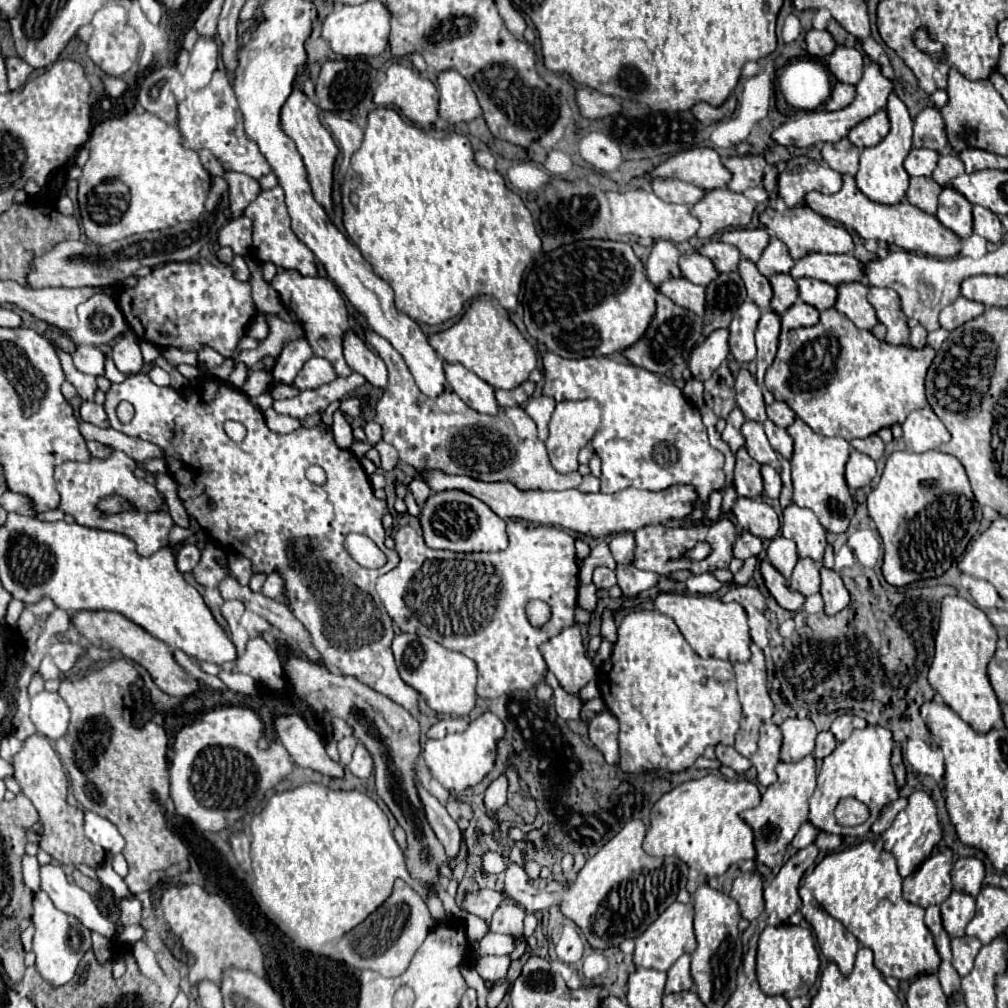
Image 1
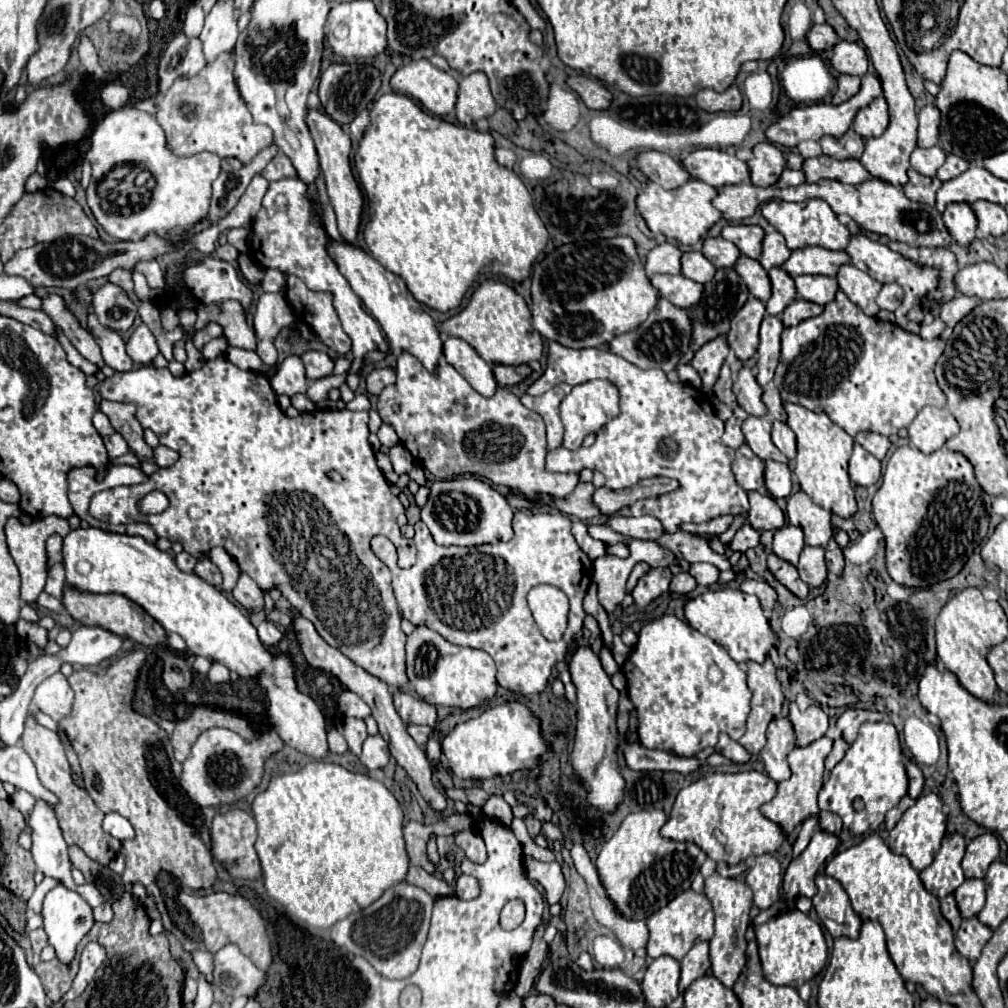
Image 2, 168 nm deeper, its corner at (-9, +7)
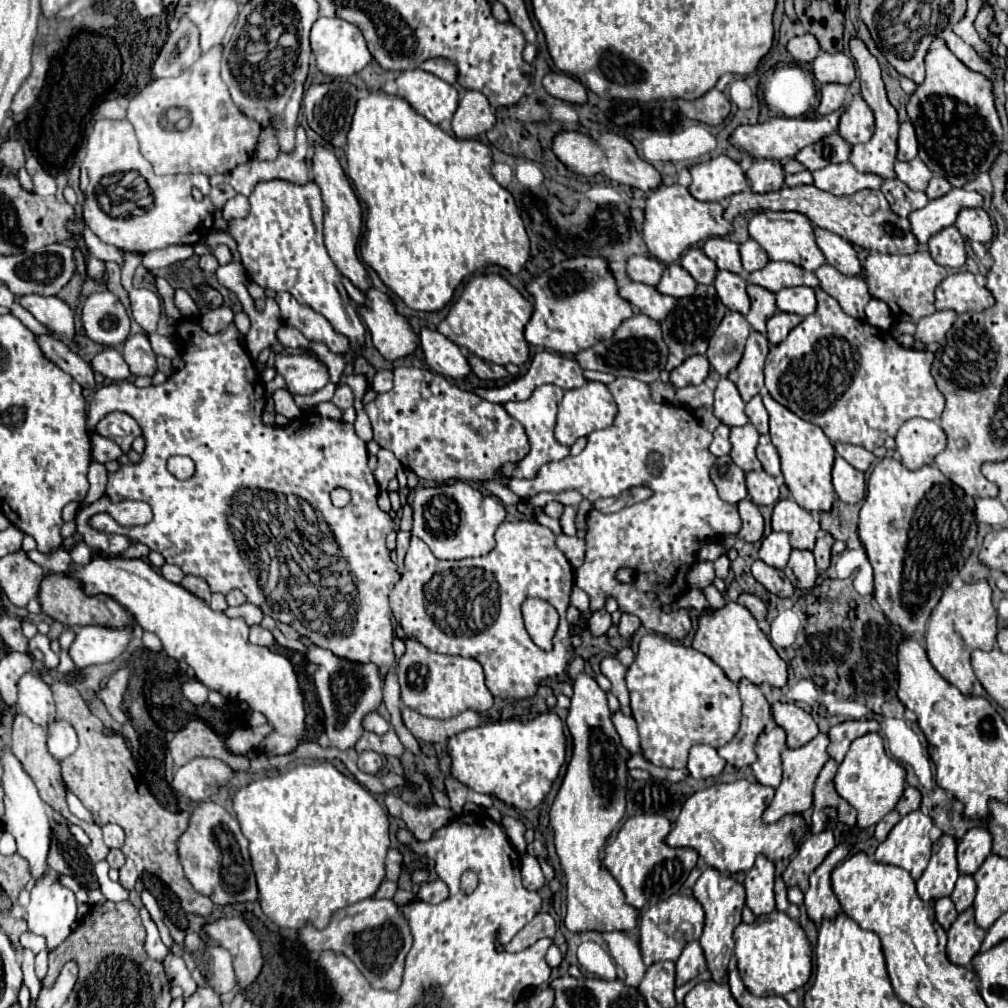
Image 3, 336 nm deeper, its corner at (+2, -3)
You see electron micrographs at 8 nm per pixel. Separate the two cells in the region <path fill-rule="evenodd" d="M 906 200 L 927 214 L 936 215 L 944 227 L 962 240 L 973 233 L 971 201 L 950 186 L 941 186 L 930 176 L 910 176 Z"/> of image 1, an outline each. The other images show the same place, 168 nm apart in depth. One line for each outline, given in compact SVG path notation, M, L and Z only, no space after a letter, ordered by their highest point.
M910 176L906 200L927 214L936 215L938 198L943 186L930 176Z
M943 186L938 198L936 219L965 240L973 233L973 215L971 214L973 206L971 201L954 187Z

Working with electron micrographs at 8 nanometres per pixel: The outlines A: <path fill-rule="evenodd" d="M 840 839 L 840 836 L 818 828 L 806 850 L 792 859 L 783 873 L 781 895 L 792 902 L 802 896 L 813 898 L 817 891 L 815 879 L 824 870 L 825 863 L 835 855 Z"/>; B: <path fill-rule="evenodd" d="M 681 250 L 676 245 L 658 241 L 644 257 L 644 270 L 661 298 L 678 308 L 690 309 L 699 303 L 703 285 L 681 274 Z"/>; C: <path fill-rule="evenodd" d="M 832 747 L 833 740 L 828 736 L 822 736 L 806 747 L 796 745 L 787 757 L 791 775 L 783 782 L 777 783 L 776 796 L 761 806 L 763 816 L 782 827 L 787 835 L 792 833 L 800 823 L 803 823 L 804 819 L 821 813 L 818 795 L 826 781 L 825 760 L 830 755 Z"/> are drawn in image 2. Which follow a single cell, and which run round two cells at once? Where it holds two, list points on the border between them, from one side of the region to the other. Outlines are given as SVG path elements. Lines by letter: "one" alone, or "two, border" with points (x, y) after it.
A: one
B: two, border (680, 274), (659, 272), (649, 277)
C: one

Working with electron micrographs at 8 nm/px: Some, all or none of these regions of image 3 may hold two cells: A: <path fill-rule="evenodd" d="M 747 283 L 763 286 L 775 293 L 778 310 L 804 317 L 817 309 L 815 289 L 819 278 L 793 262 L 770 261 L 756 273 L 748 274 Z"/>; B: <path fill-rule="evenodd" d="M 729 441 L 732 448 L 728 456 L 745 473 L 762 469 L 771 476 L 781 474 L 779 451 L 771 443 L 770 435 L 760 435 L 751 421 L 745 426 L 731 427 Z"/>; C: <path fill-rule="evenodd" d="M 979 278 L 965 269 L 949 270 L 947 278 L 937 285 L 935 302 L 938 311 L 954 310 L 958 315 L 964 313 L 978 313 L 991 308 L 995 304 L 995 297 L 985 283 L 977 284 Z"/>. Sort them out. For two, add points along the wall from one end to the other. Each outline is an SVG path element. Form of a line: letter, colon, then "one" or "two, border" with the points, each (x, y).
A: two, border (814, 289), (809, 285), (797, 285), (779, 289), (775, 293)
B: two, border (760, 435), (755, 455), (762, 468)
C: one

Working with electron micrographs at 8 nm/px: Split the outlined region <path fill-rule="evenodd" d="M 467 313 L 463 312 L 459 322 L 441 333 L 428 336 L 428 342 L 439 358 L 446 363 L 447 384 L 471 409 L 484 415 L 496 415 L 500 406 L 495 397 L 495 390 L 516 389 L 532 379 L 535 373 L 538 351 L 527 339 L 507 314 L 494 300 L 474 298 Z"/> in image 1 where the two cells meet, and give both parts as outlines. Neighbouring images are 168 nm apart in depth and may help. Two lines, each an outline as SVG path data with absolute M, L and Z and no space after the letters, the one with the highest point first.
M474 298L470 303L467 313L463 312L453 327L428 336L429 345L439 358L446 364L463 365L494 390L516 389L524 381L532 379L531 371L536 371L538 351L521 335L506 310L489 298Z
M459 363L446 364L445 376L447 384L468 407L484 415L498 413L500 406L495 397L495 390L473 371Z

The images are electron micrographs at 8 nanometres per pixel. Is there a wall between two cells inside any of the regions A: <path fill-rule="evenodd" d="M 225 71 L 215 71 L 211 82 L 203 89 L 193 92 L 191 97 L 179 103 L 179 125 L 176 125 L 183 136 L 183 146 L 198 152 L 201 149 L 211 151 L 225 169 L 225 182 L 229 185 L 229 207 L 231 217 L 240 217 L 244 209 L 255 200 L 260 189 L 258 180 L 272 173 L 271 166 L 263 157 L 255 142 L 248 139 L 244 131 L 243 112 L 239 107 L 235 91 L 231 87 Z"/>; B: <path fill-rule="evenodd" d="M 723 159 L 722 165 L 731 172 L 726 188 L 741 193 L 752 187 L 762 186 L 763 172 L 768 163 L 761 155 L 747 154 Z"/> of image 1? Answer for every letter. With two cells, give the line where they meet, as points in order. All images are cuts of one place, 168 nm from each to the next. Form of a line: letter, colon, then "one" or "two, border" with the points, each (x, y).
A: two, border (226, 172), (228, 170), (236, 170), (249, 174), (257, 180)
B: one

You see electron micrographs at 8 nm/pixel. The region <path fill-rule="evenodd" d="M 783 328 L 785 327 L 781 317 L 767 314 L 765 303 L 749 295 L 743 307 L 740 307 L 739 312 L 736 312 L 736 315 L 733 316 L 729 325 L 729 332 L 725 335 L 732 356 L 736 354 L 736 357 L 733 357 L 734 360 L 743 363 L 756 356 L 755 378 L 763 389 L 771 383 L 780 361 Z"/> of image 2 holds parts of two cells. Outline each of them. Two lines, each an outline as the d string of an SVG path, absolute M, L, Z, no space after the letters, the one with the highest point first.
M749 295L743 307L733 316L725 335L734 360L745 362L757 355L759 330L766 313L765 303Z
M765 313L759 330L759 346L754 370L755 378L763 389L771 383L780 361L783 328L785 327L781 317Z

